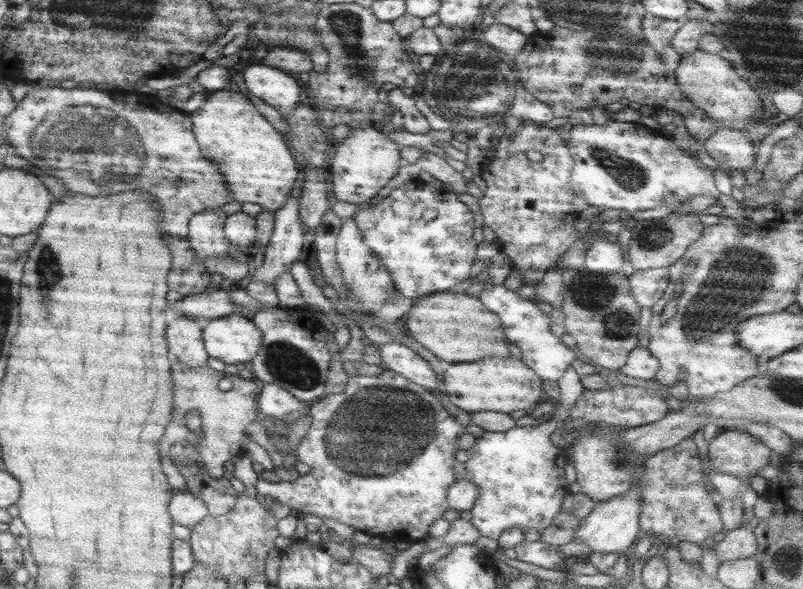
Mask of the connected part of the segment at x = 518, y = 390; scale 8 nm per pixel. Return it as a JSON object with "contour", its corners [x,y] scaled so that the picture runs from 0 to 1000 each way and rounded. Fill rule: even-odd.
{"contour":[[[638,603],[557,618],[550,637],[550,667],[564,689],[580,699],[613,698],[630,705],[645,696],[660,699],[677,679],[676,645],[650,610]]]}

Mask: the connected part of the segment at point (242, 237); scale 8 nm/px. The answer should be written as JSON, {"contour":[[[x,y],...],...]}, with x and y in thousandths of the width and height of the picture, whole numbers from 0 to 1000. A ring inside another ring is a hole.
{"contour":[[[303,358],[284,365],[280,374],[279,394],[281,407],[289,421],[311,430],[320,396],[320,370]]]}

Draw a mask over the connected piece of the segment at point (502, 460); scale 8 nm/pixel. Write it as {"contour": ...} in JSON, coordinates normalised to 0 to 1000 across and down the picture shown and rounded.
{"contour":[[[691,711],[682,713],[667,727],[641,725],[630,733],[604,732],[593,747],[593,754],[583,762],[585,778],[579,784],[580,815],[589,818],[594,829],[594,844],[585,864],[588,876],[584,885],[599,910],[620,917],[635,896],[650,898],[653,907],[658,900],[672,902],[675,907],[690,888],[690,876],[699,869],[702,839],[707,835],[702,798],[707,772],[702,762],[686,749],[686,739],[694,732],[699,732],[699,722]]]}

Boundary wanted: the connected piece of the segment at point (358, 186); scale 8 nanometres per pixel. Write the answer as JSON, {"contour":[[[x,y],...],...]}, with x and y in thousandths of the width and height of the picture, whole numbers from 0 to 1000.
{"contour":[[[462,205],[448,209],[450,214],[445,217],[437,212],[436,228],[427,241],[420,244],[417,267],[407,273],[415,309],[411,326],[415,343],[432,343],[445,351],[471,334],[473,323],[493,299],[502,278],[497,246],[473,219],[468,219]]]}

